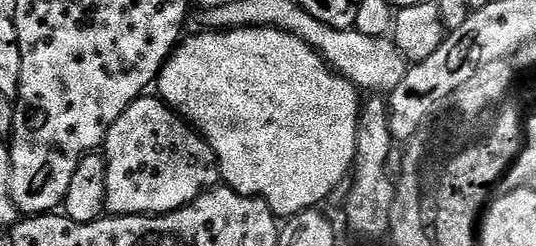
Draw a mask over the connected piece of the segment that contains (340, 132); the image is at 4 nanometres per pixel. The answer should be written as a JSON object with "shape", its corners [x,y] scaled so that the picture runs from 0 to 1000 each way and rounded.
{"shape":[[[429,114],[425,122],[375,122],[369,146],[347,142],[323,203],[323,224],[300,272],[300,305],[289,329],[299,402],[328,447],[388,585],[405,638],[405,675],[412,691],[412,732],[455,797],[478,797],[498,821],[498,837],[519,886],[537,886],[558,862],[575,862],[593,841],[597,813],[612,805],[627,772],[629,744],[646,728],[666,634],[666,467],[674,455],[675,378],[647,317],[616,276],[614,256],[573,171],[550,154],[550,138],[519,114]]]}

